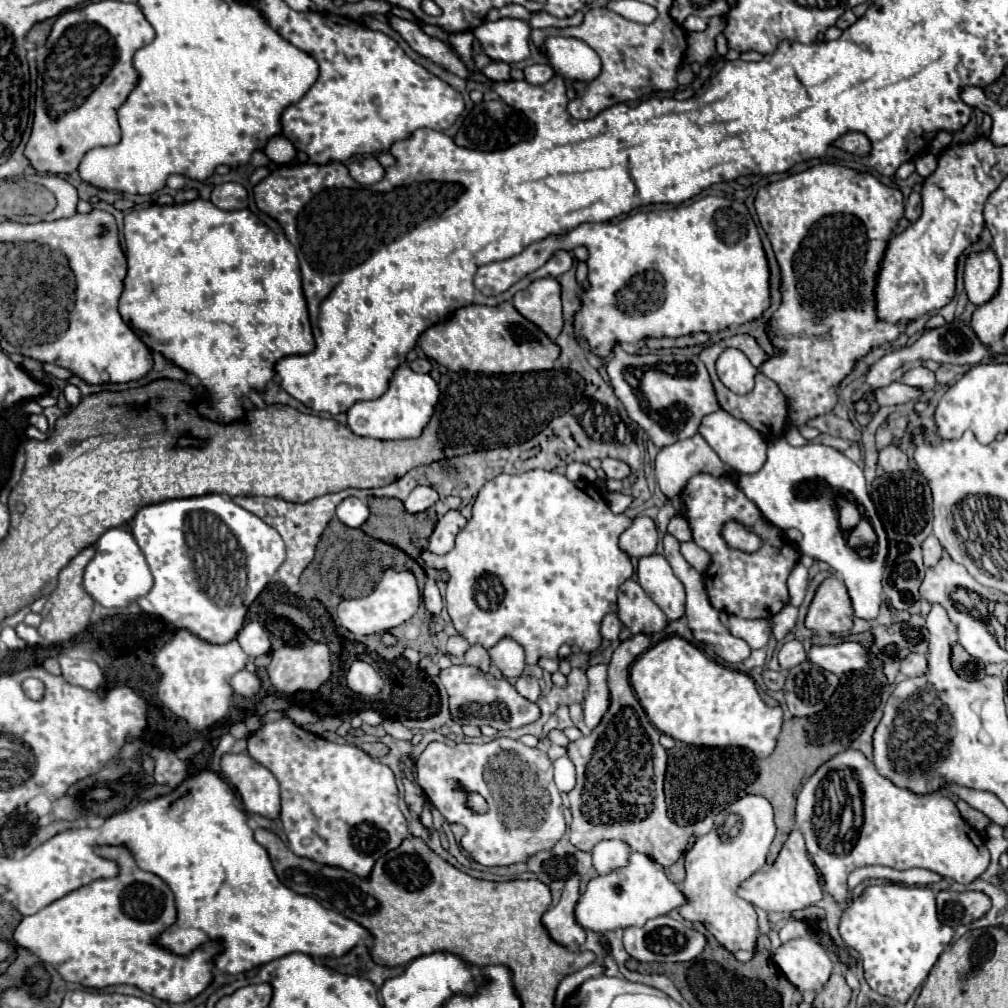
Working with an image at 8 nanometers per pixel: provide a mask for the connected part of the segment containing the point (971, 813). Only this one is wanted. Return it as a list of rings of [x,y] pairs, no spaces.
[[[958,800],[956,802],[956,806],[958,806],[958,810],[960,810],[960,814],[962,814],[962,818],[970,824],[970,826],[974,826],[976,830],[986,830],[992,822],[990,822],[990,818],[986,816],[986,814],[982,814],[980,810],[976,810],[976,808],[972,808],[968,802],[964,802],[964,800]]]

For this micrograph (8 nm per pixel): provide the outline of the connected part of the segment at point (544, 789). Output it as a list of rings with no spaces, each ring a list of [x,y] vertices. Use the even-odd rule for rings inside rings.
[[[496,738],[488,744],[454,744],[446,746],[442,742],[430,742],[428,748],[416,760],[418,784],[430,802],[440,810],[440,814],[450,824],[462,824],[466,834],[462,836],[460,845],[466,854],[482,864],[482,866],[512,866],[518,862],[528,862],[542,848],[552,848],[566,830],[564,814],[562,814],[562,798],[552,778],[552,760],[546,752],[538,748],[528,748],[520,740]],[[462,784],[468,792],[478,792],[486,804],[488,812],[476,814],[466,806],[466,794],[458,790]]]

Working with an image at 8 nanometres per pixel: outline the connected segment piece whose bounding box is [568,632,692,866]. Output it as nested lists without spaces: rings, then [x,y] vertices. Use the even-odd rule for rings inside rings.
[[[646,632],[634,634],[634,636],[630,636],[630,638],[626,638],[626,640],[622,640],[622,642],[618,644],[618,648],[614,650],[614,656],[612,656],[612,660],[610,660],[610,666],[608,666],[608,688],[610,688],[610,706],[608,706],[608,710],[606,710],[604,718],[600,720],[600,724],[592,730],[590,736],[582,736],[580,740],[568,744],[568,758],[570,758],[572,764],[576,766],[576,786],[574,786],[572,792],[568,792],[568,798],[570,798],[570,812],[572,812],[572,818],[574,818],[574,822],[572,822],[572,826],[570,826],[570,840],[572,840],[572,844],[574,844],[576,848],[580,848],[582,852],[592,852],[592,848],[594,848],[598,842],[602,842],[602,840],[622,840],[622,842],[626,842],[634,852],[650,854],[650,858],[652,858],[656,864],[660,864],[660,866],[672,866],[672,864],[686,852],[688,838],[692,836],[692,828],[690,828],[690,826],[678,826],[676,822],[672,822],[672,820],[668,818],[668,808],[666,808],[666,800],[664,800],[664,778],[666,778],[666,768],[668,768],[668,750],[660,744],[660,730],[658,730],[658,728],[650,722],[650,718],[644,714],[644,708],[640,706],[640,702],[638,702],[638,698],[636,698],[636,694],[634,694],[630,682],[628,682],[628,680],[630,680],[630,672],[628,672],[628,670],[630,670],[630,664],[632,664],[644,650],[648,650],[650,646],[652,646],[652,634],[646,634]]]

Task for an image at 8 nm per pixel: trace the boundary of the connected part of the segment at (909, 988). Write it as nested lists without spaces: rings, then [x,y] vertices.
[[[882,884],[868,886],[856,902],[842,912],[840,936],[850,948],[860,952],[870,988],[898,1002],[906,1002],[928,978],[932,966],[950,944],[952,928],[944,928],[938,922],[934,892],[930,888]]]

